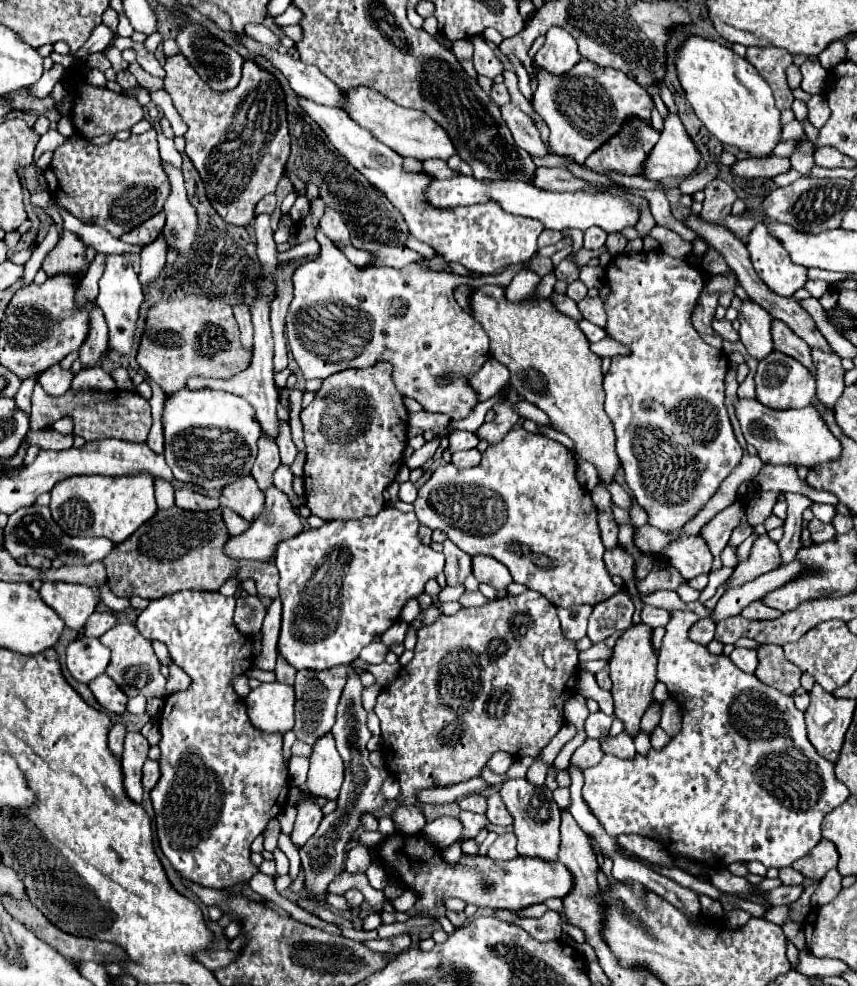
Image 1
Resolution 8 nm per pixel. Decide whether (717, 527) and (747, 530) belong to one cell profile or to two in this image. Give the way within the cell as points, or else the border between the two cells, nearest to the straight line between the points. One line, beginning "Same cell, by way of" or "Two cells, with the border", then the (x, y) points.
Two cells, with the border (729, 545), (729, 539), (731, 537), (733, 530), (740, 524), (743, 524), (743, 522), (745, 521)

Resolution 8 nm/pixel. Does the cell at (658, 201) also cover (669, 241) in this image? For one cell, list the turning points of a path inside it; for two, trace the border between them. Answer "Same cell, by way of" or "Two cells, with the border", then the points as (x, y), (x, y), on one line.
Two cells, with the border (657, 225), (664, 226), (664, 228), (669, 228), (670, 230), (677, 232), (684, 240), (691, 242)

